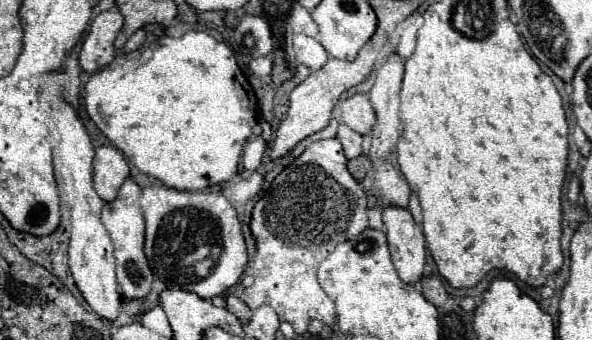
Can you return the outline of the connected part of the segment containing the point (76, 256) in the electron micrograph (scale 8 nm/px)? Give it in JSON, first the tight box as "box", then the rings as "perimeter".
{"box":[51,99,121,321],"perimeter":[[[55,99],[53,103],[53,129],[55,133],[51,133],[51,147],[53,147],[53,163],[55,163],[55,173],[59,173],[59,181],[61,181],[61,193],[67,193],[67,201],[71,205],[73,211],[73,231],[71,231],[71,247],[69,247],[69,269],[73,275],[73,281],[79,289],[79,293],[83,295],[85,303],[99,313],[101,317],[105,317],[107,321],[115,321],[119,311],[121,311],[121,293],[119,293],[119,285],[117,285],[117,277],[115,277],[115,245],[113,239],[107,231],[107,227],[101,223],[101,213],[105,207],[105,201],[99,197],[99,193],[93,187],[93,179],[95,179],[95,149],[81,125],[81,121],[75,117],[75,113],[61,101]]]}

